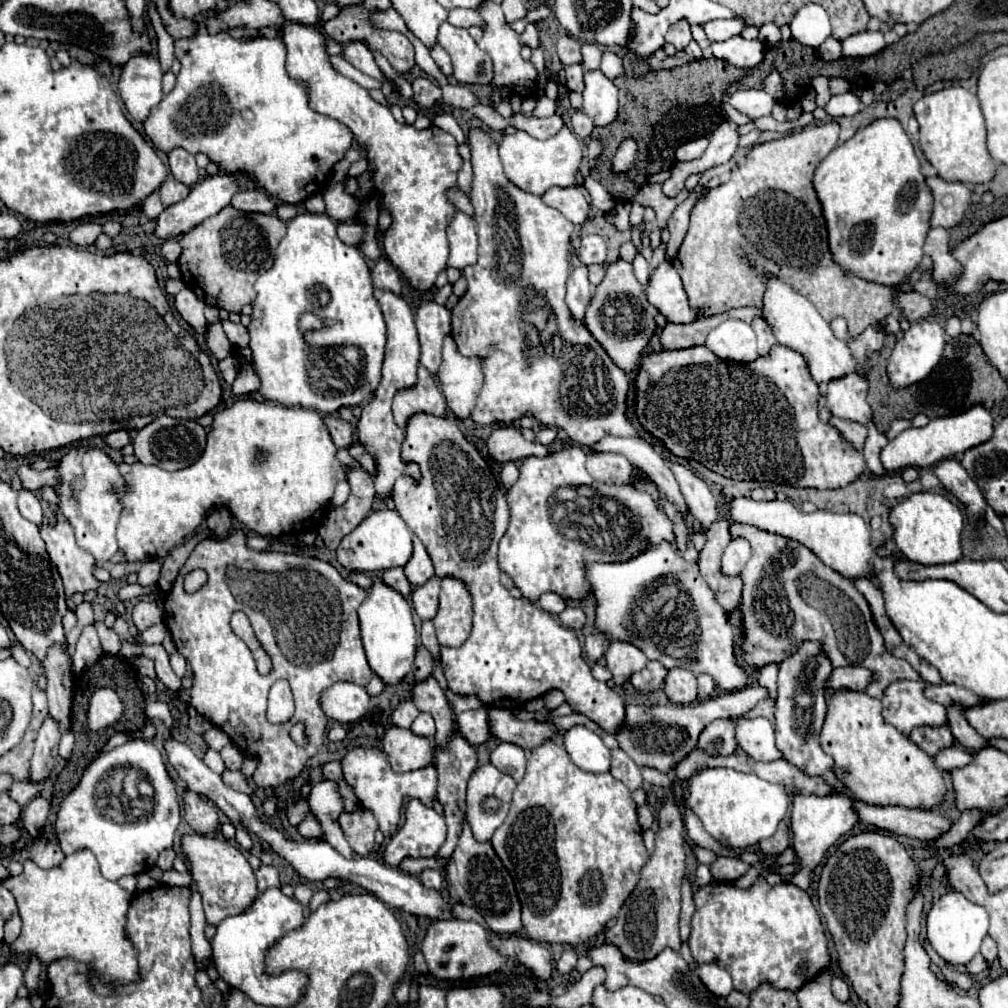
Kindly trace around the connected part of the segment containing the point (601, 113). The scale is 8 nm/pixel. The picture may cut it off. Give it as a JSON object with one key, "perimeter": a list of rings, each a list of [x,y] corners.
{"perimeter":[[[585,72],[585,90],[581,112],[593,118],[595,126],[607,126],[617,118],[619,108],[617,86],[603,72]]]}

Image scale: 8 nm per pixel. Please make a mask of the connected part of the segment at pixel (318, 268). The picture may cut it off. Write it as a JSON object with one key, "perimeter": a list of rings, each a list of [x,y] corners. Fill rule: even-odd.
{"perimeter":[[[299,214],[287,222],[287,234],[277,248],[277,258],[271,270],[261,274],[255,282],[257,298],[253,300],[253,314],[249,324],[249,348],[253,350],[253,372],[259,376],[259,394],[267,400],[275,400],[285,406],[303,406],[323,414],[333,414],[341,406],[355,406],[367,400],[379,380],[383,364],[383,348],[387,335],[381,306],[375,300],[369,266],[363,254],[355,246],[347,246],[337,238],[337,226],[327,214]],[[323,284],[329,290],[331,300],[319,308],[317,314],[325,320],[325,326],[317,332],[303,334],[299,330],[299,318],[305,312],[313,312],[309,288]],[[277,342],[289,342],[289,360],[281,362]],[[305,344],[311,348],[357,346],[363,350],[363,380],[357,388],[347,388],[341,380],[313,382],[309,376],[309,358],[305,356]]]}

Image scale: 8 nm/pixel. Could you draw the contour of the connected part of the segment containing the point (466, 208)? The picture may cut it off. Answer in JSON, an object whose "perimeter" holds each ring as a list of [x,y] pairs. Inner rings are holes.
{"perimeter":[[[451,190],[451,192],[449,192],[449,198],[451,198],[451,202],[453,202],[461,212],[473,216],[473,206],[471,206],[469,198],[467,198],[461,190]]]}

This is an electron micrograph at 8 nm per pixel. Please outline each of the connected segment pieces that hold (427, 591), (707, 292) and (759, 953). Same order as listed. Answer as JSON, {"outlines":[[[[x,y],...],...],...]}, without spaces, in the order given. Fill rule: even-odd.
{"outlines":[[[[431,578],[423,586],[413,590],[413,608],[421,620],[431,620],[437,614],[437,594],[439,594],[439,578]]],[[[809,124],[801,132],[793,132],[779,140],[755,144],[747,154],[745,164],[733,170],[729,182],[713,188],[703,200],[695,204],[691,210],[691,224],[687,236],[677,254],[677,272],[683,280],[685,292],[693,308],[703,308],[707,316],[715,316],[739,306],[763,306],[765,284],[761,282],[761,272],[771,272],[775,276],[787,278],[787,282],[807,296],[821,316],[831,322],[837,316],[847,320],[849,336],[861,334],[869,324],[883,320],[889,314],[895,314],[893,306],[893,288],[881,286],[859,276],[847,274],[841,266],[833,262],[833,254],[827,242],[827,224],[823,218],[821,202],[813,188],[813,172],[817,164],[837,146],[839,140],[839,124]],[[733,248],[741,248],[751,254],[755,260],[755,268],[733,268]]],[[[759,878],[749,890],[739,890],[733,884],[707,884],[695,896],[695,914],[691,920],[691,936],[689,946],[691,954],[699,964],[715,962],[725,968],[731,978],[735,990],[743,994],[751,994],[759,984],[769,982],[775,988],[799,990],[809,978],[819,974],[819,970],[829,966],[829,950],[827,938],[823,934],[823,926],[819,914],[807,892],[799,890],[791,882],[783,882],[779,886],[769,886],[765,878]]]]}

